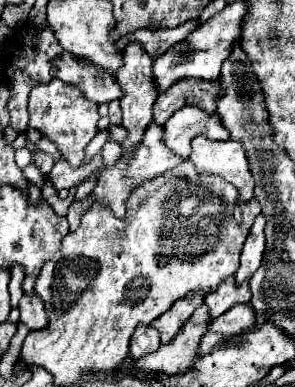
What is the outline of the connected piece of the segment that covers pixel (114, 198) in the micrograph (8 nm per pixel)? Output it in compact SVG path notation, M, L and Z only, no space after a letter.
M151 123L145 129L143 139L139 141L139 145L135 147L135 151L123 151L123 155L117 159L115 165L105 165L99 175L97 175L97 183L93 187L93 191L87 195L91 199L91 203L103 203L105 207L109 207L113 211L113 215L123 217L125 215L125 203L127 197L131 195L131 191L139 185L143 185L145 181L149 181L151 177L157 177L161 173L165 173L167 169L173 169L175 165L179 165L183 159L175 159L175 155L171 155L171 151L167 151L167 147L163 147L163 131L157 123Z

